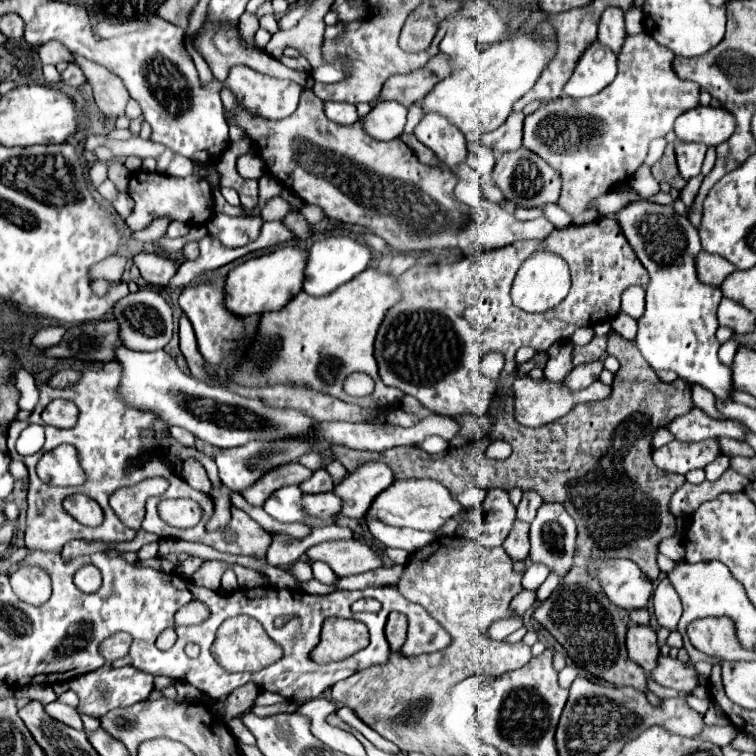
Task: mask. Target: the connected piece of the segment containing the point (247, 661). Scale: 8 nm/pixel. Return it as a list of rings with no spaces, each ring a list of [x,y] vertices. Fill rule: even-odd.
[[[238,616],[238,618],[226,620],[218,628],[216,640],[212,644],[212,656],[228,672],[244,672],[244,670],[256,672],[256,670],[262,670],[262,668],[270,666],[272,662],[280,660],[280,648],[266,636],[264,628],[256,620],[252,620],[248,616]]]

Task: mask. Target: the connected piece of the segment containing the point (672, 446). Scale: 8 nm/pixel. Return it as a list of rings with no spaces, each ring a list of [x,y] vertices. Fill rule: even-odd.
[[[708,438],[708,440],[692,442],[692,444],[674,440],[674,442],[654,450],[652,460],[664,472],[686,474],[688,470],[704,468],[718,454],[720,454],[720,450],[718,450],[718,440],[716,438]]]

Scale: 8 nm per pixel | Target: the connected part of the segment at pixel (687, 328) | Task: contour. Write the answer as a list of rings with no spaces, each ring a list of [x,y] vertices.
[[[634,202],[616,212],[624,236],[638,260],[650,274],[646,286],[646,310],[638,318],[636,346],[654,370],[674,370],[692,384],[708,388],[716,398],[730,400],[734,390],[732,370],[718,360],[716,308],[722,298],[718,286],[704,284],[696,274],[696,256],[702,250],[698,230],[688,218],[676,214],[672,206]]]

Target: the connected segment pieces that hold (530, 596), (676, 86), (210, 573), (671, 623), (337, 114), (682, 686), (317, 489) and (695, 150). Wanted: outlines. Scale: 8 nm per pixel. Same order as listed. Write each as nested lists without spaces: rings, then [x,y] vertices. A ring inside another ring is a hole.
[[[522,590],[514,600],[512,600],[512,610],[516,612],[516,614],[524,614],[532,604],[534,604],[534,600],[536,600],[536,594],[534,592],[526,592],[526,590]]]
[[[646,32],[628,34],[618,54],[618,76],[602,92],[598,92],[596,96],[574,98],[574,100],[556,98],[548,104],[542,104],[536,112],[524,118],[522,146],[528,148],[530,152],[536,152],[542,160],[546,160],[560,174],[562,196],[558,200],[558,206],[574,218],[572,224],[580,226],[580,224],[590,224],[590,222],[600,220],[602,214],[590,204],[598,196],[608,194],[616,190],[618,186],[630,182],[634,172],[644,162],[648,144],[652,142],[652,138],[662,138],[668,132],[672,132],[676,118],[700,104],[700,86],[696,86],[694,82],[680,80],[676,72],[672,70],[672,60],[674,60],[674,54],[668,48],[656,44],[656,40],[652,40],[652,36],[648,36]],[[564,116],[580,120],[578,122],[580,128],[566,130]]]
[[[206,560],[206,562],[192,574],[192,582],[194,582],[196,586],[206,586],[206,588],[210,588],[210,590],[218,590],[224,568],[226,568],[224,562]]]
[[[654,596],[654,614],[660,626],[676,630],[676,624],[682,616],[680,600],[664,600],[664,596]]]
[[[326,102],[324,112],[326,112],[328,120],[332,120],[336,124],[342,124],[342,126],[354,124],[358,120],[356,106],[348,104],[348,102]]]
[[[660,656],[658,666],[650,672],[650,676],[666,688],[692,692],[698,686],[698,672],[692,662],[682,662],[672,656]]]
[[[320,468],[320,470],[316,470],[306,482],[302,482],[300,488],[302,488],[304,494],[330,492],[330,490],[334,490],[334,480],[330,478],[330,474],[328,474],[324,468]]]
[[[676,142],[676,162],[678,162],[678,170],[684,180],[690,180],[692,176],[700,174],[704,154],[706,154],[704,144]]]

